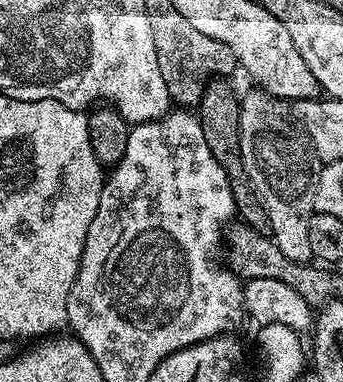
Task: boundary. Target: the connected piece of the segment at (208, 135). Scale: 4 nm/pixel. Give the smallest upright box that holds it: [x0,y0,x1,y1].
[195,76,271,235]

